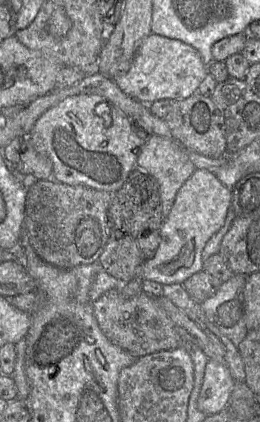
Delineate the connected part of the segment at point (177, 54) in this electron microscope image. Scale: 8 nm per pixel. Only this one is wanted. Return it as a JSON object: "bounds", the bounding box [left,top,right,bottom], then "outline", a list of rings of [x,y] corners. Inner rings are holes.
{"bounds":[114,33,208,104],"outline":[[[151,33],[139,45],[130,69],[114,81],[127,95],[142,103],[152,104],[161,99],[176,101],[190,97],[197,93],[208,73],[208,65],[193,46]]]}

